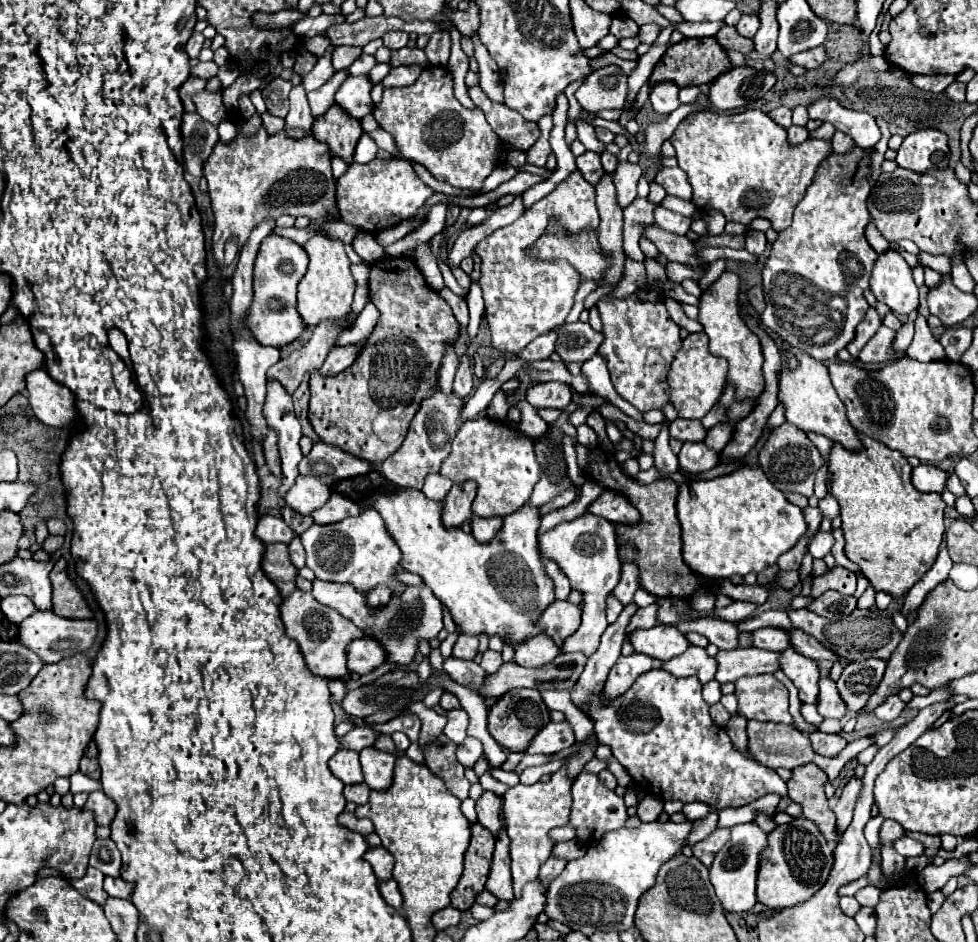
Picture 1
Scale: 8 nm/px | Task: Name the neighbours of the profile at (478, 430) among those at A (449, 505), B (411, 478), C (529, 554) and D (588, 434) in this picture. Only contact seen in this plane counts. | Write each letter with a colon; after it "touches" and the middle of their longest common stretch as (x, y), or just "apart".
A: touches (475, 493)
B: touches (450, 448)
C: touches (516, 510)
D: apart

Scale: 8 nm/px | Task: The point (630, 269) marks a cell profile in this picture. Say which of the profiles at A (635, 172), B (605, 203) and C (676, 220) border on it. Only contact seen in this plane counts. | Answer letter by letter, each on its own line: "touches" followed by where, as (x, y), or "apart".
A: apart
B: touches (623, 270)
C: apart

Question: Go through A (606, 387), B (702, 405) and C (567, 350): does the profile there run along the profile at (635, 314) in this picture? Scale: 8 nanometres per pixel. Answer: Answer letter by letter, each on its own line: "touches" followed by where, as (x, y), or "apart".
A: touches (614, 386)
B: touches (669, 371)
C: touches (602, 341)

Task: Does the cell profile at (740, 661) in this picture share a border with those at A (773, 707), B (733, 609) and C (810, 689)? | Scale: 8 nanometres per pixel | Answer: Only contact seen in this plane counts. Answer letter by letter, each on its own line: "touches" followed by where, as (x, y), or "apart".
A: touches (753, 675)
B: apart
C: touches (778, 660)

